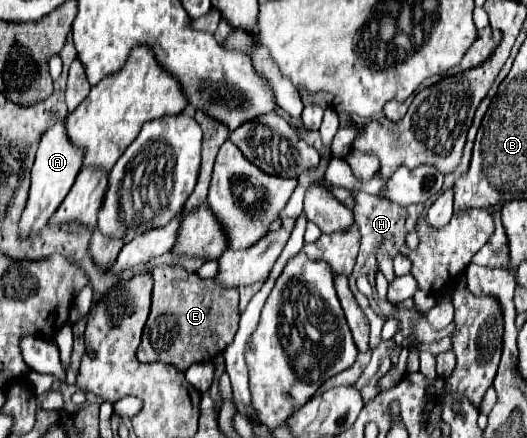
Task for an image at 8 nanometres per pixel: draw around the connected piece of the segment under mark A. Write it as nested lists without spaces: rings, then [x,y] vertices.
[[[63,123],[53,125],[39,143],[37,149],[37,157],[31,169],[31,187],[29,187],[29,197],[27,197],[27,205],[23,209],[21,221],[19,221],[19,237],[21,239],[29,239],[35,237],[49,221],[49,217],[57,211],[57,207],[61,205],[61,201],[67,197],[79,169],[81,169],[81,149],[73,147],[65,135],[65,127]]]

